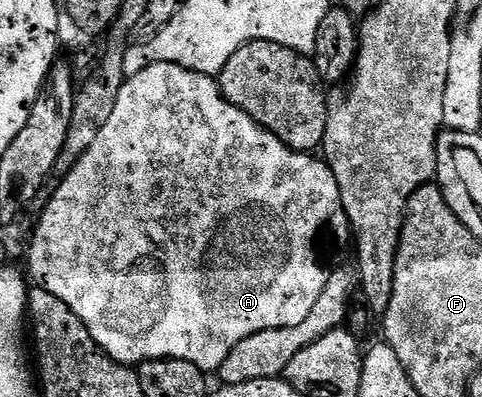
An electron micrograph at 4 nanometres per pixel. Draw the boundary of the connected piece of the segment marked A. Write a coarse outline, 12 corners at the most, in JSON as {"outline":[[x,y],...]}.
{"outline":[[175,64],[127,76],[29,275],[107,356],[300,326],[338,183]]}

